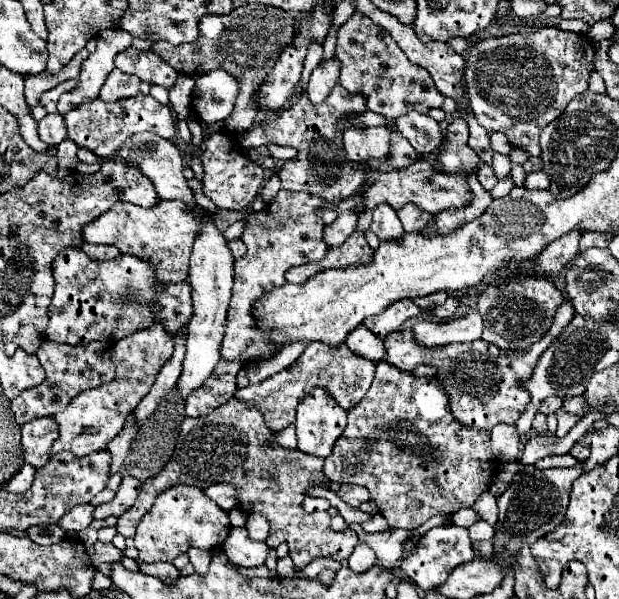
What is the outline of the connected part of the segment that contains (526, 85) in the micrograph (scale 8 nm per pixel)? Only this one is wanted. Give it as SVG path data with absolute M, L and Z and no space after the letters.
M539 27L529 33L511 33L501 37L487 37L475 41L467 51L465 87L469 95L471 111L487 131L503 131L513 147L529 151L533 157L541 153L539 133L545 125L555 121L567 107L567 103L589 89L589 73L593 71L593 41L587 37L561 31L559 27Z

